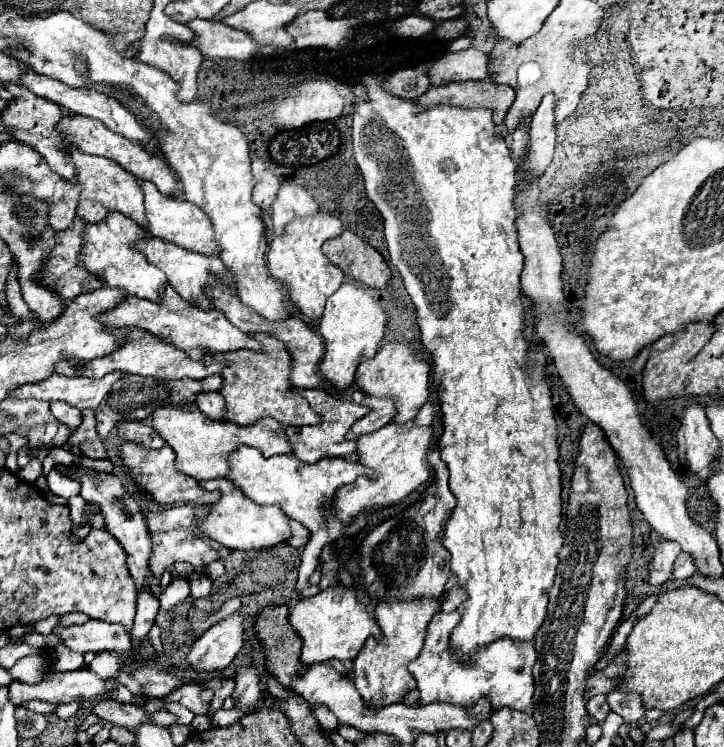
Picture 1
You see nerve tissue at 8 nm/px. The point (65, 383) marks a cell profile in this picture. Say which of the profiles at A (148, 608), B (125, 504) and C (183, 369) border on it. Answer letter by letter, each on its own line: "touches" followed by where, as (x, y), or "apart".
A: apart
B: apart
C: touches (103, 375)

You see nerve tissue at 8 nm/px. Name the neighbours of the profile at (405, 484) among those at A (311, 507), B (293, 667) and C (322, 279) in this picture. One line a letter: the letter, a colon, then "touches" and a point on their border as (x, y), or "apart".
A: touches (356, 478)
B: apart
C: apart

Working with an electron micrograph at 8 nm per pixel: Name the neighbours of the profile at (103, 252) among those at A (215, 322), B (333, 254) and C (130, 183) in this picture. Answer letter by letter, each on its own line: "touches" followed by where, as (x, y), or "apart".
A: touches (148, 299)
B: apart
C: touches (119, 212)

